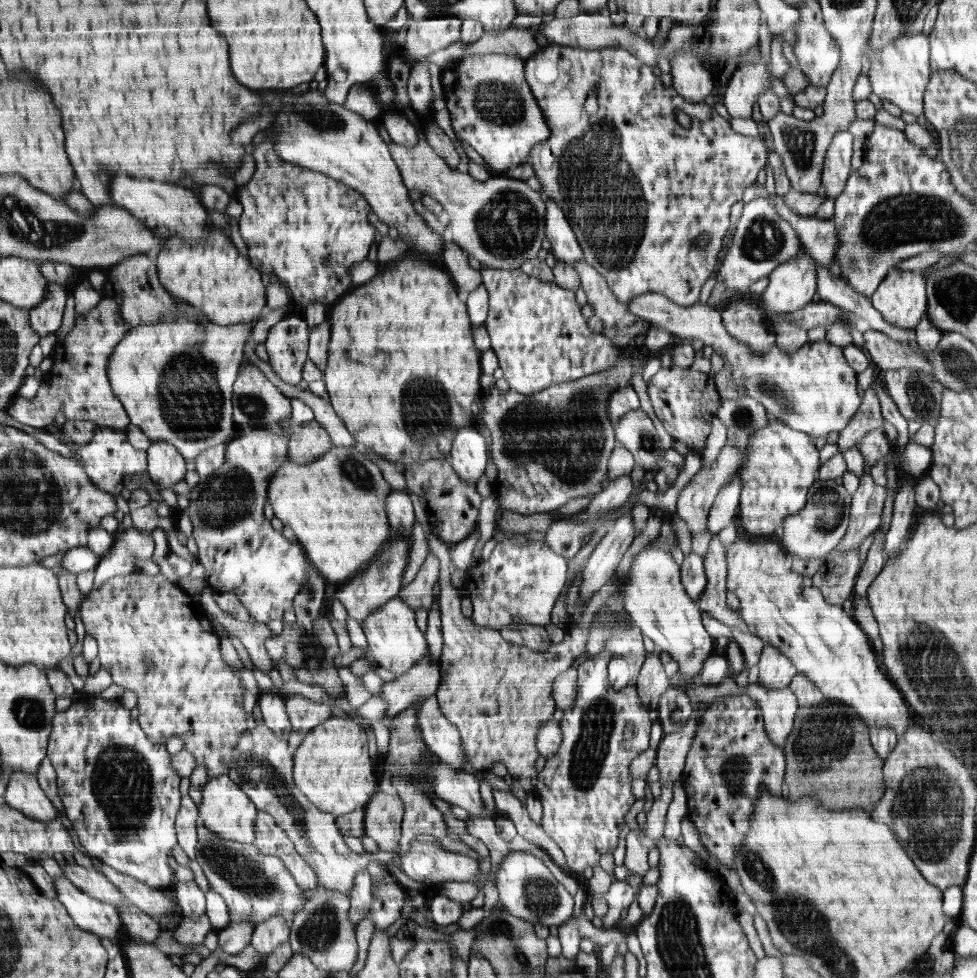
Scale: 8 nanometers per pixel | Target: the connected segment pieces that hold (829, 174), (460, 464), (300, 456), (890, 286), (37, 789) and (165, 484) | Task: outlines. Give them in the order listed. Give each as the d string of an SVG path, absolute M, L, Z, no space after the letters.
M848 130L837 133L828 148L821 177L826 197L836 198L850 177L853 136Z
M476 428L460 429L454 436L454 448L450 452L452 468L464 480L476 484L486 468L486 444Z
M316 419L304 422L292 433L291 444L288 445L290 462L308 464L318 460L322 454L334 446L332 438Z
M898 268L884 276L869 298L890 324L904 330L916 328L929 306L925 278L919 272Z
M16 772L4 794L5 802L38 822L56 820L57 807L48 798L46 791L39 785L37 774Z
M152 442L148 448L148 474L162 488L174 488L186 478L186 459L170 442Z

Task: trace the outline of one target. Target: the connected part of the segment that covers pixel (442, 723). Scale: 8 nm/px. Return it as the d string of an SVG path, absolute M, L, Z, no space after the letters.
M435 695L426 698L419 711L419 730L428 750L455 771L462 771L467 762L463 739L458 728L443 715Z

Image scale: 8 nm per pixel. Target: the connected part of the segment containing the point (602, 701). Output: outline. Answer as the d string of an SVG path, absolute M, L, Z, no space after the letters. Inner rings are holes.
M604 608L595 614L593 622L605 624L605 631L611 632L611 638L602 653L578 666L576 702L558 721L562 731L560 748L547 757L533 791L542 803L540 825L562 849L566 865L578 876L584 868L593 868L603 854L613 853L618 846L624 814L634 804L628 766L649 747L653 724L651 713L637 695L638 671L648 656L643 634L632 624L626 629L616 627L615 624L621 623L614 623L613 615L608 615ZM615 657L625 659L632 670L628 685L620 690L614 690L608 679L608 662Z

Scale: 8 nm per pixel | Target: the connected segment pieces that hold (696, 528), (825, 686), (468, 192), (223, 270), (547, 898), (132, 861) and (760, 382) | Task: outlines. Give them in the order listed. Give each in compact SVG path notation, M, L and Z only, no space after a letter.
M726 442L724 444L724 448L720 450L720 454L718 454L716 462L714 462L710 468L701 466L694 478L692 478L678 496L676 513L680 518L682 518L682 520L684 520L684 522L686 522L686 524L688 524L688 530L691 532L691 547L693 552L698 554L698 556L702 557L708 554L710 538L713 536L713 534L708 531L708 523L706 523L710 508L715 501L718 491L720 491L722 486L726 485L726 483L734 477L734 473L736 473L736 469L738 469L738 465L740 465L740 459L742 459L740 450Z
M736 538L726 551L727 591L736 593L740 599L742 619L755 636L766 644L778 648L800 674L814 682L825 700L838 701L852 706L861 722L870 727L889 727L897 734L909 730L910 714L907 702L897 686L882 673L876 664L871 640L855 620L846 614L842 605L827 604L822 594L811 584L811 579L790 569L789 555L781 543L772 538L745 540Z
M419 131L420 143L416 148L400 146L392 142L388 144L399 170L403 174L408 190L420 190L423 195L436 199L448 214L447 234L452 242L467 250L470 255L478 259L483 266L495 267L504 271L520 270L520 266L530 258L536 258L542 250L542 240L547 238L546 231L546 203L542 192L533 190L526 182L508 179L503 176L491 176L481 182L461 172L459 168L452 169L446 159L439 158L431 144L428 144L426 134Z
M211 223L211 232L202 243L184 243L174 236L166 240L157 257L157 275L162 286L173 296L202 311L209 322L220 326L250 324L262 318L260 312L266 306L266 290L260 280L258 267L252 268L250 262L236 250L233 242Z
M510 851L503 859L496 871L496 888L499 893L499 900L503 903L503 908L510 915L524 918L534 927L534 930L550 930L552 926L564 924L572 915L574 910L574 897L566 888L555 879L550 869L543 861L527 851Z
M95 694L94 698L88 698L85 702L75 700L68 710L57 712L50 738L50 748L47 749L47 757L56 771L55 784L58 793L60 793L60 798L62 798L66 816L72 823L72 828L74 828L74 832L78 836L78 842L80 842L82 848L86 848L88 855L99 859L103 865L112 866L120 874L133 876L140 882L146 883L146 886L150 886L150 888L157 890L168 888L168 884L174 880L174 870L176 870L176 860L172 856L172 848L178 844L174 824L178 810L180 810L180 790L178 790L180 776L178 776L175 766L170 766L170 754L166 752L166 748L162 746L162 743L160 743L160 746L152 744L148 740L148 734L139 726L139 723L130 722L130 710L124 710L120 704L116 704L116 700L104 700L98 694Z
M644 293L632 297L632 300L628 301L626 305L634 316L640 316L648 320L652 326L662 327L678 337L702 340L704 345L713 348L713 352L716 352L724 360L723 365L730 370L733 377L732 382L740 391L742 390L742 394L758 400L765 406L769 420L780 420L780 422L786 423L794 430L800 430L800 432L808 434L813 440L820 439L823 436L832 438L837 436L841 430L844 430L845 426L848 426L848 422L852 420L852 416L856 414L856 410L862 402L860 393L858 393L857 372L844 358L842 348L826 340L819 342L808 341L792 353L788 353L787 350L774 343L772 349L768 349L766 353L756 355L744 341L740 341L740 339L736 339L728 333L728 329L722 323L722 313L718 309L710 307L708 303L696 302L685 307L672 302L667 295Z

